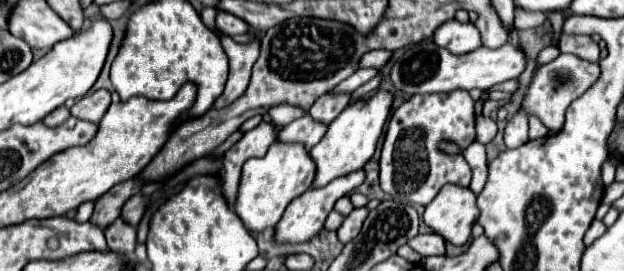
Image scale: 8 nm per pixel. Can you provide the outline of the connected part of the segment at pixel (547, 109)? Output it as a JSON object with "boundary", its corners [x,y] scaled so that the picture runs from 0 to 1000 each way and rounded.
{"boundary":[[[899,199],[893,221],[867,244],[857,280],[854,280],[854,303],[848,310],[845,325],[845,347],[838,362],[838,399],[848,413],[848,421],[857,421],[867,435],[867,450],[886,480],[886,487],[896,487],[902,472],[902,450],[905,450],[905,413],[912,399],[912,384],[918,369],[925,369],[941,325],[947,325],[957,288],[960,288],[960,236],[954,229],[941,229],[941,221],[931,221],[925,207],[915,207],[915,199]]]}

